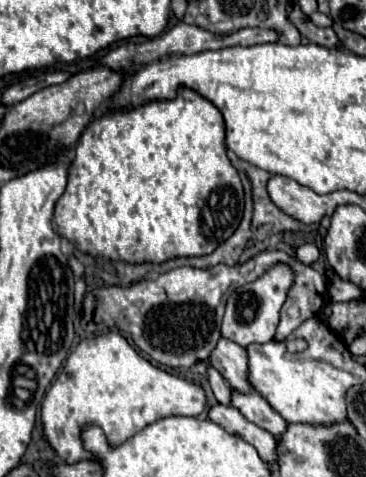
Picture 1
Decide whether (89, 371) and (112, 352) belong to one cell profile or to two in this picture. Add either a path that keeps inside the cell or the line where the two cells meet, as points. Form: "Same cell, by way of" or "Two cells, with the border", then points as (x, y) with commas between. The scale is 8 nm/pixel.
Same cell, by way of (101, 363)

